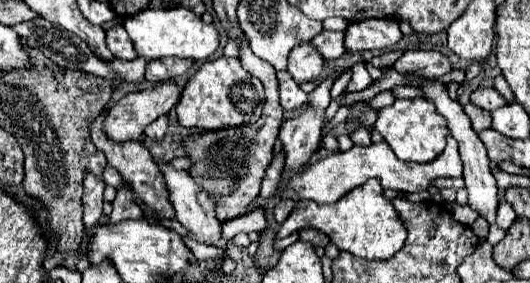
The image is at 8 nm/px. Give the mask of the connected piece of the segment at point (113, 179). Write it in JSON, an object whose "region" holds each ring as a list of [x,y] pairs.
{"region":[[[107,163],[107,167],[103,169],[103,179],[105,179],[105,183],[107,183],[107,185],[113,185],[113,187],[123,185],[121,175],[119,175],[119,173],[117,173],[117,169],[115,169],[115,167],[111,167],[109,163]]]}

